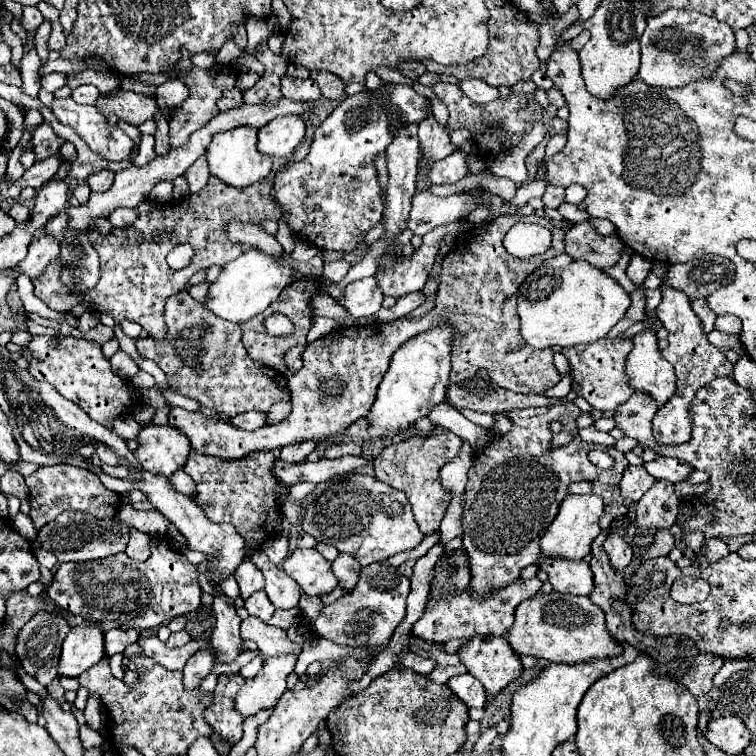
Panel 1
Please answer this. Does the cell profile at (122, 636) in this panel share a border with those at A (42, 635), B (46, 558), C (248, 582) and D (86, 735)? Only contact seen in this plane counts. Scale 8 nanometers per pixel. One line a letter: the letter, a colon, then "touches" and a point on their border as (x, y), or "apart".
A: apart
B: apart
C: apart
D: apart

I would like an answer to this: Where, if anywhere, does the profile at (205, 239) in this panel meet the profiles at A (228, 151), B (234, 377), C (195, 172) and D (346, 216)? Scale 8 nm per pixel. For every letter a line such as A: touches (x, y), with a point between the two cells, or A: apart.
A: touches (234, 186)
B: touches (164, 317)
C: touches (203, 187)
D: touches (275, 201)

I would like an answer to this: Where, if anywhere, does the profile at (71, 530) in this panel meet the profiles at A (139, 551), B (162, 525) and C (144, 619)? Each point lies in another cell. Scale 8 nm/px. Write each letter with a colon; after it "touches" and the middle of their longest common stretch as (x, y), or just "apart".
A: touches (128, 540)
B: touches (126, 521)
C: touches (93, 559)

